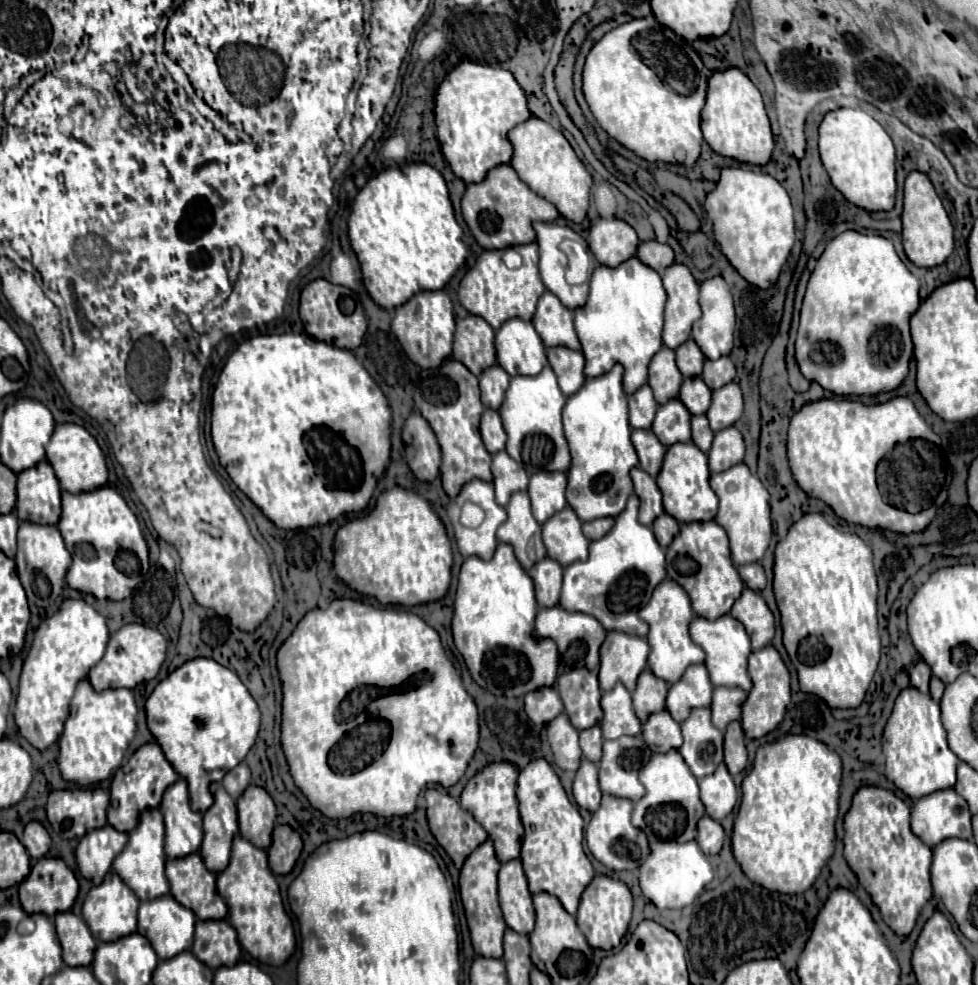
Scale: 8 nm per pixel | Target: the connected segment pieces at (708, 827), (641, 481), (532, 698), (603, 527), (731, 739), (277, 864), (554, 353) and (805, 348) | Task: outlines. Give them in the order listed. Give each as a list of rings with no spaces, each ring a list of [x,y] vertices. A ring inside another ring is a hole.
[[[703,816],[703,820],[699,820],[699,836],[697,836],[697,844],[703,848],[703,852],[707,856],[711,854],[719,854],[723,848],[723,826],[717,820],[711,820],[709,816]]]
[[[641,468],[631,470],[631,480],[633,480],[633,486],[635,486],[635,494],[641,500],[639,522],[645,524],[645,526],[651,526],[653,520],[663,514],[661,492],[659,492],[655,480],[647,472],[643,472]]]
[[[539,688],[539,692],[529,692],[525,696],[525,712],[535,724],[549,724],[555,716],[563,712],[563,702],[557,688]]]
[[[599,518],[599,520],[593,520],[593,522],[585,522],[585,524],[583,524],[583,534],[585,534],[589,540],[599,540],[599,538],[603,538],[613,526],[615,526],[615,518]]]
[[[731,722],[725,732],[725,764],[735,776],[747,768],[747,748],[745,736],[739,722]]]
[[[277,826],[273,832],[269,854],[269,864],[275,874],[289,874],[295,868],[303,850],[301,836],[291,826]]]
[[[547,348],[547,358],[553,372],[557,374],[561,392],[565,396],[573,396],[585,382],[583,354],[569,348]]]
[[[855,230],[835,236],[817,260],[803,298],[801,324],[795,342],[795,358],[801,374],[811,382],[817,378],[825,390],[837,396],[875,396],[899,388],[909,376],[909,362],[913,358],[909,320],[919,304],[919,282],[901,262],[889,238]]]

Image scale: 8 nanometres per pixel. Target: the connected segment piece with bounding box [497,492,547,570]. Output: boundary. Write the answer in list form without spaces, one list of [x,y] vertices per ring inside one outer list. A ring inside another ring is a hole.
[[[515,492],[515,496],[511,496],[507,504],[507,514],[509,518],[497,530],[497,540],[511,544],[519,564],[529,570],[547,554],[541,538],[541,524],[531,514],[529,494]]]

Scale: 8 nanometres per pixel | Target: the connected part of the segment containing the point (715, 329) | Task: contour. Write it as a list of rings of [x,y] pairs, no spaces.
[[[721,276],[705,280],[701,284],[699,304],[701,304],[703,314],[693,324],[693,340],[699,344],[701,352],[709,360],[717,360],[719,356],[727,356],[733,348],[733,330],[735,330],[735,308],[733,308],[733,296],[731,296],[729,284]]]

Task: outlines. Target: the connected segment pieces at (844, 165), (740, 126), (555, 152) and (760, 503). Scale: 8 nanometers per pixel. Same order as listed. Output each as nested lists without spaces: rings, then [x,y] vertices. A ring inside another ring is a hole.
[[[859,108],[827,112],[819,126],[819,152],[831,182],[847,200],[867,212],[895,206],[895,146],[885,128]]]
[[[729,68],[711,76],[707,104],[701,114],[701,130],[705,142],[721,156],[729,156],[747,164],[767,164],[771,160],[775,144],[761,92],[739,68]]]
[[[531,116],[531,120],[517,124],[509,132],[509,140],[513,144],[513,158],[511,166],[539,196],[547,196],[555,208],[559,208],[559,214],[565,216],[567,220],[579,224],[587,216],[589,208],[589,192],[593,186],[593,178],[583,166],[583,162],[577,158],[575,150],[567,142],[567,138],[561,134],[561,130],[555,130],[547,122],[543,122],[537,116]]]
[[[735,464],[727,472],[711,474],[711,488],[719,498],[719,512],[715,516],[715,522],[727,532],[733,564],[741,566],[749,562],[761,562],[773,534],[771,498],[761,480],[751,474],[745,464]]]

